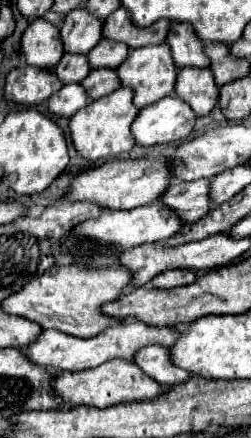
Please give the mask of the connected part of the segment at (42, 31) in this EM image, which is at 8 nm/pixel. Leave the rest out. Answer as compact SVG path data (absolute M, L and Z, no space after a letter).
M36 18L28 24L22 36L22 56L26 64L38 68L54 68L64 54L60 28L44 18Z

